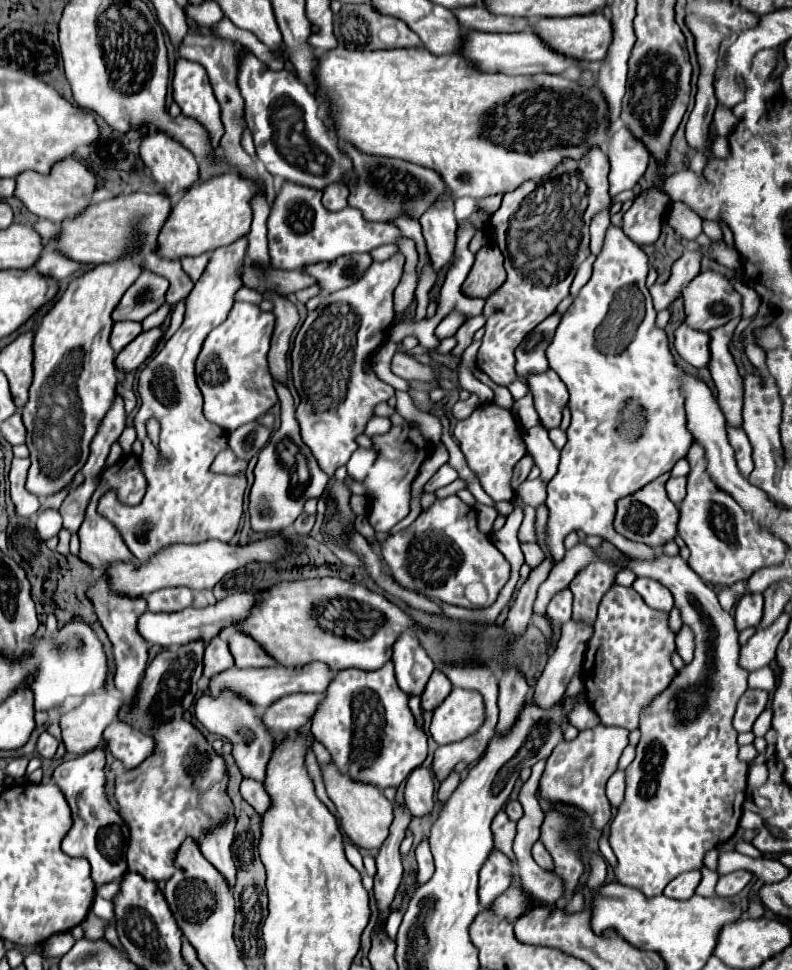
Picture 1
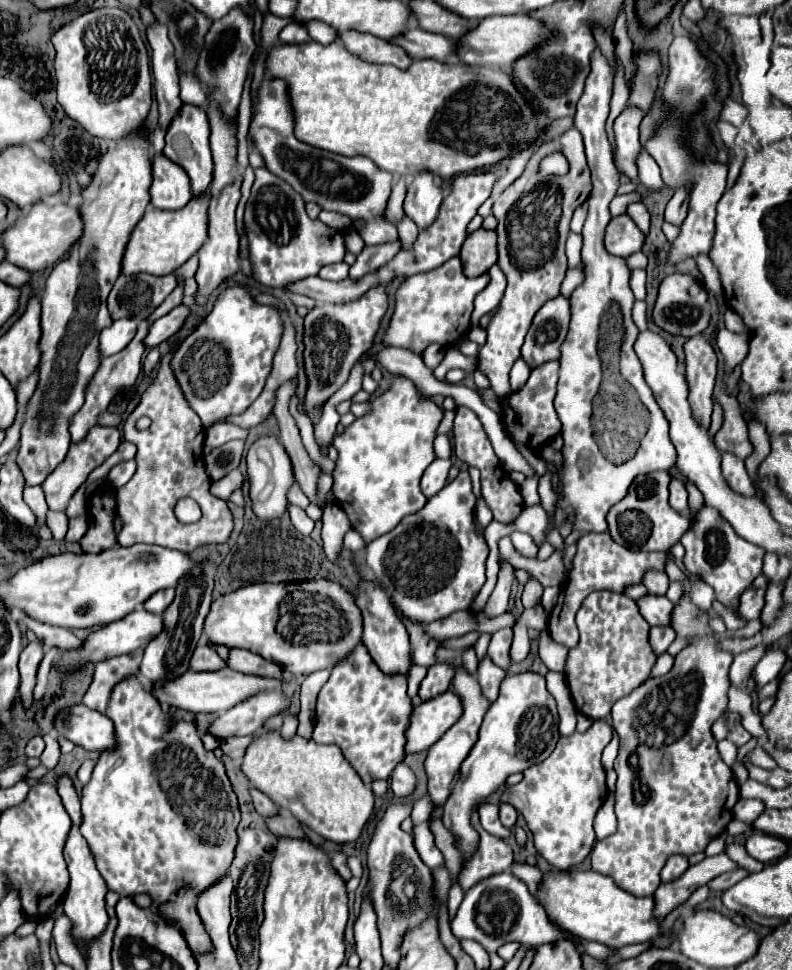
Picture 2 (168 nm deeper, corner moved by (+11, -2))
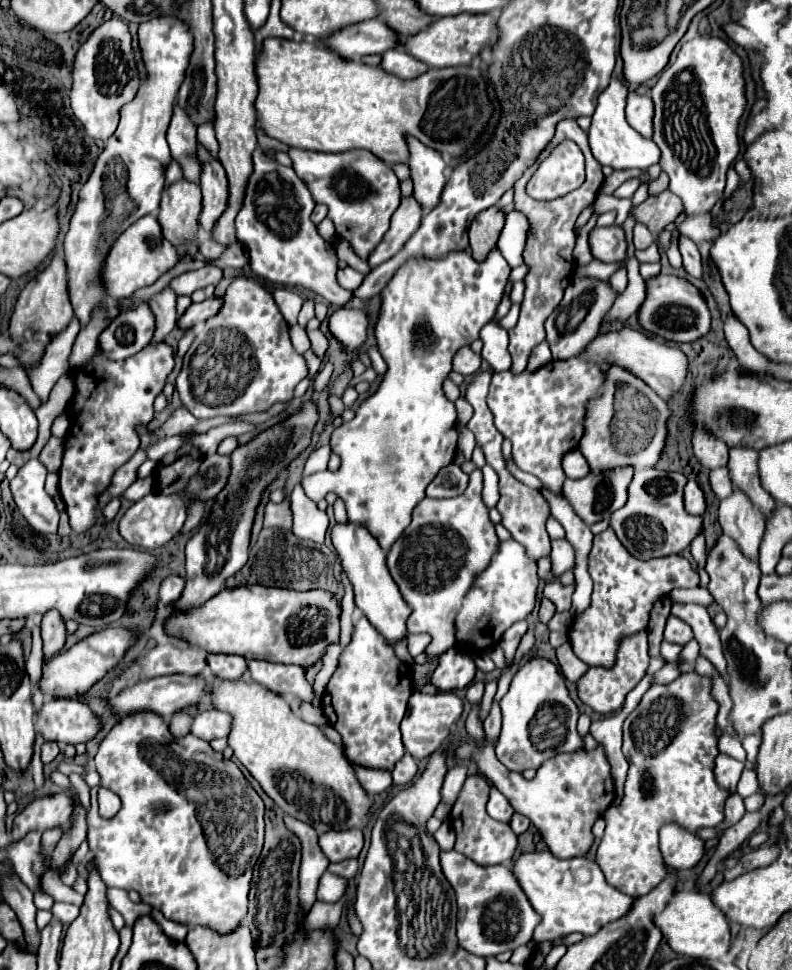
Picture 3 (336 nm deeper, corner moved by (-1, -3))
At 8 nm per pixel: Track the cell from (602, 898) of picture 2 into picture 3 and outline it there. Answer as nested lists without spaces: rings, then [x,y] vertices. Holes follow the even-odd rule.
[[[534,851],[522,855],[512,865],[512,871],[518,877],[518,883],[528,895],[532,907],[542,917],[534,931],[534,941],[538,943],[556,941],[574,931],[582,935],[594,935],[610,921],[622,919],[630,911],[630,905],[634,905],[634,897],[614,889],[602,875],[600,867],[586,857],[558,859],[550,851]]]

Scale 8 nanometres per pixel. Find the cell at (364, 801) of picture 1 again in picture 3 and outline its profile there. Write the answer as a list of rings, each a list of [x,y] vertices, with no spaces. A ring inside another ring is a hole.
[[[212,675],[206,677],[210,679],[212,703],[216,709],[228,711],[234,717],[234,727],[228,737],[234,757],[284,813],[312,825],[318,833],[364,827],[374,799],[360,785],[356,771],[340,745],[328,741],[316,725],[294,715],[284,697],[260,683],[216,681]]]

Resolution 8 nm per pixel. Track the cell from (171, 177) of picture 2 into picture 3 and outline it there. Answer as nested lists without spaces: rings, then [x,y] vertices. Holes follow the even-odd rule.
[[[180,179],[162,191],[158,213],[162,233],[170,243],[186,251],[186,257],[192,257],[198,249],[198,239],[194,235],[198,229],[200,201],[200,185],[194,185],[194,181]]]

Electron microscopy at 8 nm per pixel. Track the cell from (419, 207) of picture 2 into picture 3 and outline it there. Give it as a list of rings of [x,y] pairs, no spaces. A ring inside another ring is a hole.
[[[408,137],[410,147],[410,175],[414,183],[414,199],[422,205],[424,213],[434,209],[438,205],[442,189],[446,185],[446,163],[442,155],[426,145],[422,145],[418,139]]]

